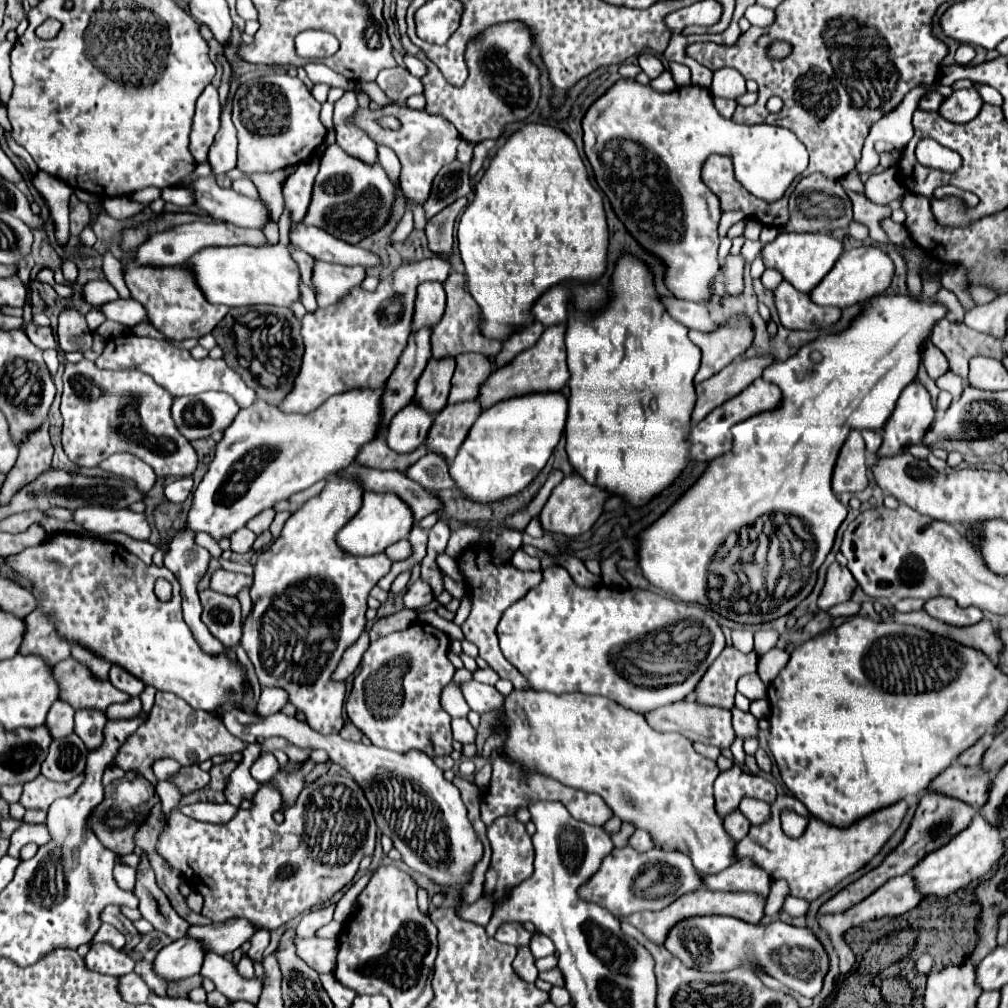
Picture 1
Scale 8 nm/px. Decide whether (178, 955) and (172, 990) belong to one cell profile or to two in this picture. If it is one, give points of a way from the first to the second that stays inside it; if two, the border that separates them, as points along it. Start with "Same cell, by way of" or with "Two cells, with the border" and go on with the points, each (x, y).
Two cells, with the border (168, 984), (173, 981), (180, 981), (186, 979), (187, 977), (192, 977), (193, 975), (200, 974)

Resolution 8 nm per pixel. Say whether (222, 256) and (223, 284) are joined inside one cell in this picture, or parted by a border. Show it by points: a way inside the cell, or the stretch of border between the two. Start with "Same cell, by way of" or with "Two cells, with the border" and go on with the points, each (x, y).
Same cell, by way of (227, 271)

